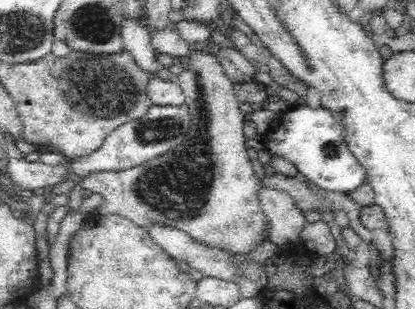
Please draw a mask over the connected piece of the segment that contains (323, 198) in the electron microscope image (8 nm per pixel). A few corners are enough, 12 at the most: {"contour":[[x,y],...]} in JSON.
{"contour":[[277,172],[262,181],[284,192],[302,214],[342,211],[364,241],[372,234],[362,225],[358,205],[349,193],[326,191],[307,179]]}

